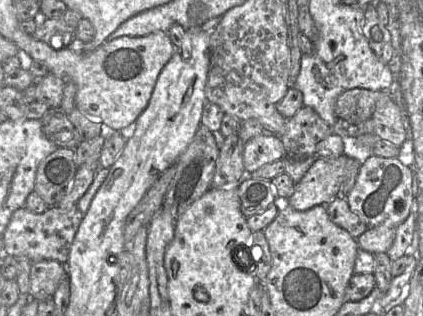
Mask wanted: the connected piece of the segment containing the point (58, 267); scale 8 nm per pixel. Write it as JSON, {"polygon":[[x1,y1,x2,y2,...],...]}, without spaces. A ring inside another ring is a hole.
{"polygon":[[53,260,32,262,30,274,30,299,53,299,57,287,68,276,66,265]]}

